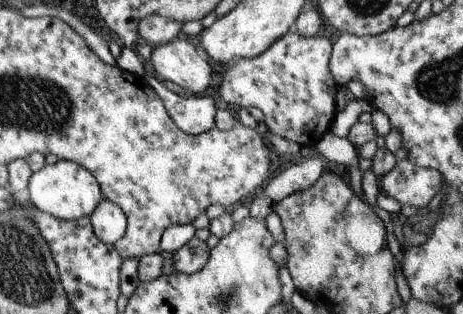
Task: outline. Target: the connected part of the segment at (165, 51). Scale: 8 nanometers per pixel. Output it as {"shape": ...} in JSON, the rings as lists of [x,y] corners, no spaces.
{"shape":[[[179,36],[167,44],[153,46],[147,62],[149,70],[160,80],[171,80],[194,95],[214,85],[214,70],[207,59],[197,54],[191,40]]]}

